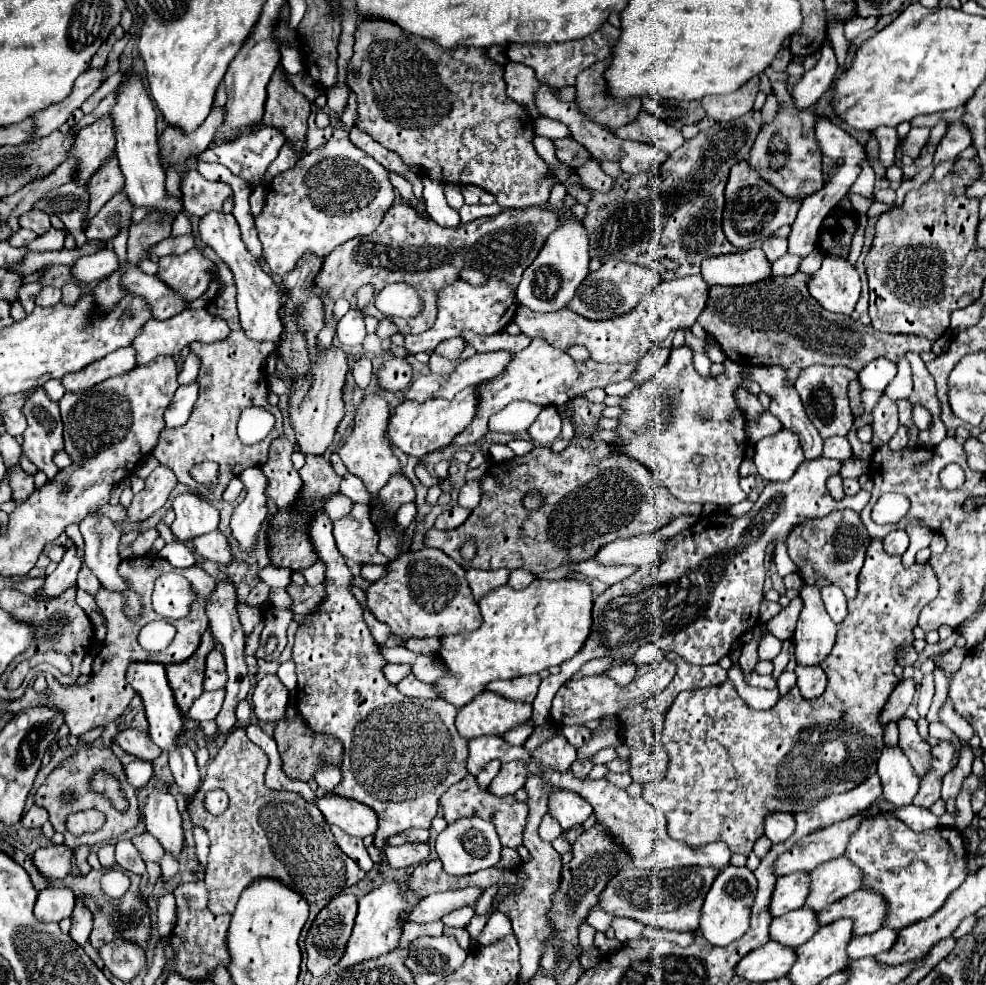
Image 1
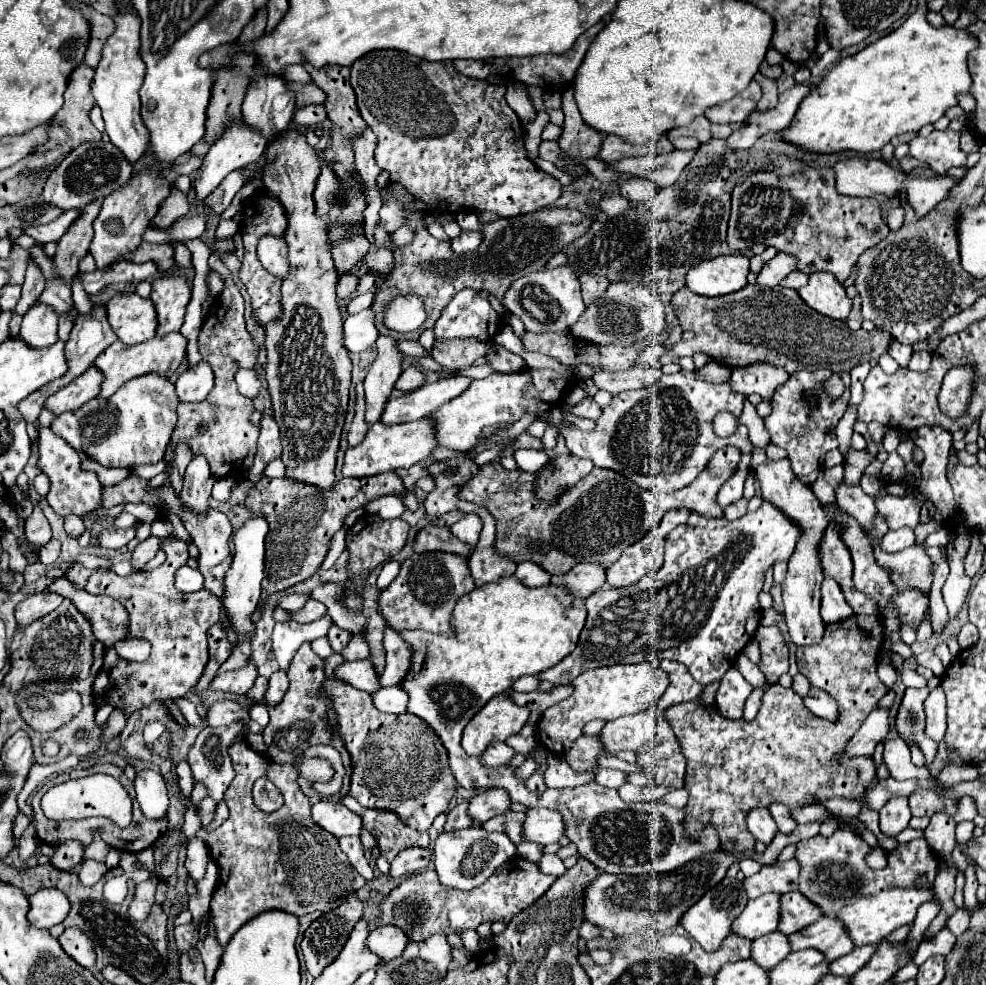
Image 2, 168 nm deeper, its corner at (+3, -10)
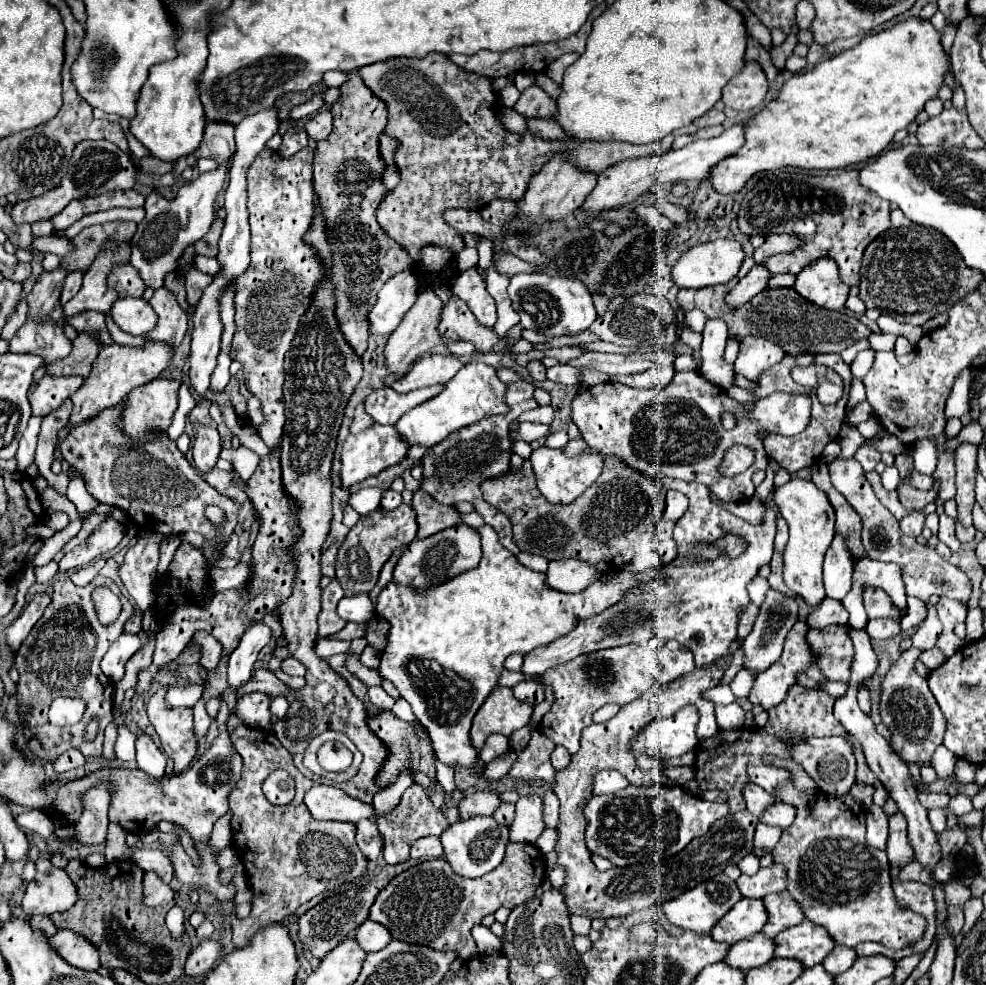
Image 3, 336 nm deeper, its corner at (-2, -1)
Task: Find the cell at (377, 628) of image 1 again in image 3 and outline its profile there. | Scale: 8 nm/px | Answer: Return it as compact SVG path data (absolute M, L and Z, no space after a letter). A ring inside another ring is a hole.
M338 544L330 546L328 550L322 552L322 574L328 576L328 578L336 578L336 572L334 572L334 566L336 566L336 554L338 552Z

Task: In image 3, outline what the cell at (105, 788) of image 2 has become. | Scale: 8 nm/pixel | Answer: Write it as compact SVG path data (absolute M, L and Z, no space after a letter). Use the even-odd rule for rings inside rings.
M100 782L88 792L84 792L82 800L82 816L74 824L76 830L76 842L84 846L98 846L106 838L108 828L108 808L112 802L112 790L110 782Z

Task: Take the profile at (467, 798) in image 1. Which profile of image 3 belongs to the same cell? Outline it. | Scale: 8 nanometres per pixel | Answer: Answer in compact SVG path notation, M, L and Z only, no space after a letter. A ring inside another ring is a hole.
M502 802L502 804L498 806L498 810L494 812L494 820L500 822L500 824L510 826L510 824L512 824L512 818L514 818L514 804Z

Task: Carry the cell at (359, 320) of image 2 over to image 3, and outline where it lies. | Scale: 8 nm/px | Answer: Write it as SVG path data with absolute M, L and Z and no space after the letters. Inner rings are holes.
M410 270L392 276L378 292L376 304L366 316L370 336L388 336L400 324L404 312L416 302L416 290L416 278L412 278Z

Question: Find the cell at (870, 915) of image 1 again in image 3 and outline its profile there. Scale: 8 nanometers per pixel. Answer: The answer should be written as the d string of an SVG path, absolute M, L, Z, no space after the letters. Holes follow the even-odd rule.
M808 918L798 926L780 932L776 938L776 958L800 958L806 968L822 964L836 946L834 938Z

